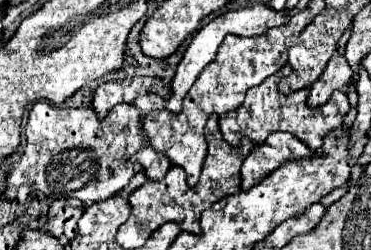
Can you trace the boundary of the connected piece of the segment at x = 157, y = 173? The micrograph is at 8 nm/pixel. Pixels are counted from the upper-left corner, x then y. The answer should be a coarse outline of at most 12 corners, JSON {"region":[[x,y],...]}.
{"region":[[146,145],[136,153],[148,179],[162,179],[170,167],[166,155]]}

